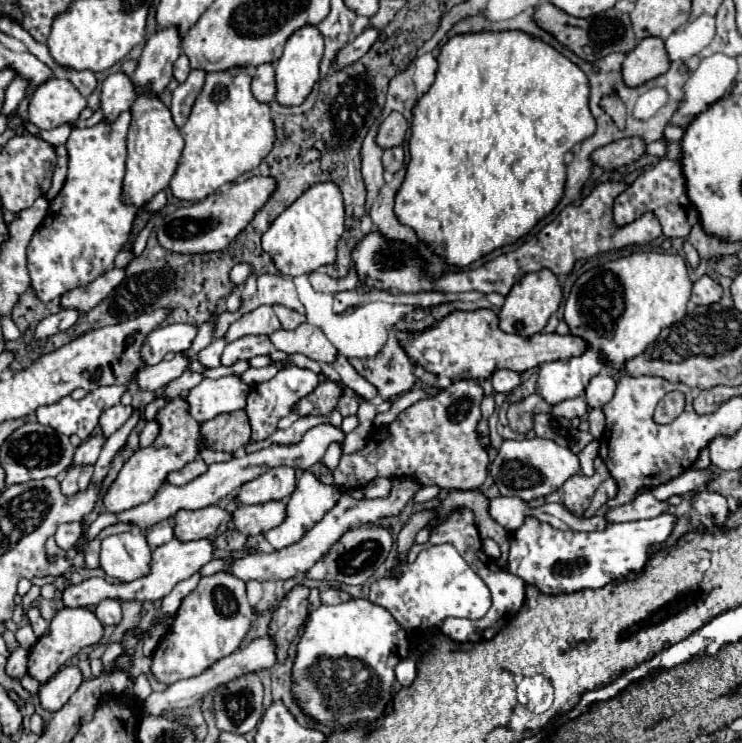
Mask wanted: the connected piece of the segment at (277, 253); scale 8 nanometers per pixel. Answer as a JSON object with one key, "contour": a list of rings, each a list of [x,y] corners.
{"contour":[[[317,183],[309,187],[293,205],[289,205],[263,233],[263,249],[271,255],[281,275],[297,277],[317,271],[321,265],[335,263],[337,239],[345,229],[343,197],[335,183]]]}

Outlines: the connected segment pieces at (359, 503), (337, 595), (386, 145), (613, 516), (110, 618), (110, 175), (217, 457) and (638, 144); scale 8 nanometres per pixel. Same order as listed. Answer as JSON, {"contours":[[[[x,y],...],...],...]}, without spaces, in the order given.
{"contours":[[[[401,477],[401,479],[393,479],[393,487],[391,493],[385,499],[353,499],[347,493],[341,495],[341,499],[337,501],[337,505],[325,515],[325,519],[321,519],[319,523],[315,523],[303,537],[301,541],[283,547],[281,551],[273,551],[273,553],[249,553],[241,559],[235,559],[233,563],[229,563],[229,573],[233,573],[235,577],[239,577],[241,581],[279,581],[279,579],[289,579],[295,573],[305,573],[309,571],[309,567],[313,567],[321,555],[325,555],[325,551],[329,551],[329,547],[333,543],[337,543],[337,539],[341,539],[341,535],[345,535],[345,531],[359,527],[359,525],[373,525],[379,519],[385,517],[395,517],[399,515],[405,505],[415,497],[415,493],[421,489],[421,485],[415,479],[409,477]]],[[[330,588],[327,591],[320,593],[320,599],[322,603],[335,605],[349,601],[351,598],[348,593],[341,589]]],[[[393,111],[379,127],[379,133],[375,137],[377,145],[381,149],[391,149],[391,147],[397,147],[403,143],[405,139],[405,133],[407,133],[407,121],[401,113]]],[[[643,491],[635,497],[635,501],[611,509],[605,517],[609,523],[623,523],[623,521],[639,521],[639,519],[651,519],[661,513],[665,513],[671,505],[667,501],[659,501],[653,497],[651,491]]],[[[105,599],[95,607],[95,615],[103,625],[117,625],[121,621],[121,605],[119,601]]],[[[121,113],[113,123],[107,123],[107,121],[101,121],[89,129],[73,129],[65,147],[67,147],[67,153],[69,153],[69,173],[67,173],[67,179],[63,183],[63,189],[57,193],[55,199],[49,201],[49,227],[47,229],[41,229],[41,225],[37,227],[37,231],[33,233],[31,241],[29,241],[29,249],[27,249],[27,269],[29,269],[29,275],[31,275],[31,283],[33,283],[33,289],[37,293],[37,297],[43,301],[43,303],[49,303],[51,299],[55,297],[61,297],[63,293],[71,291],[71,289],[77,289],[77,287],[83,287],[83,285],[89,285],[93,279],[101,277],[105,271],[111,271],[113,269],[113,261],[115,261],[115,255],[123,249],[123,245],[127,243],[129,239],[129,233],[131,233],[131,227],[133,227],[133,219],[135,219],[135,213],[137,209],[133,205],[125,205],[121,201],[121,191],[123,191],[123,175],[125,175],[125,157],[127,157],[127,147],[125,147],[125,139],[127,139],[127,129],[129,129],[129,123],[131,123],[131,113]]],[[[201,449],[199,451],[199,457],[211,465],[213,463],[219,463],[219,461],[229,461],[233,455],[231,453],[219,453],[219,451],[213,451],[213,449]]],[[[637,137],[619,139],[617,143],[609,143],[605,147],[599,147],[597,151],[593,151],[591,163],[605,169],[605,171],[611,171],[621,165],[635,163],[643,153],[645,153],[643,139],[637,139]]]]}

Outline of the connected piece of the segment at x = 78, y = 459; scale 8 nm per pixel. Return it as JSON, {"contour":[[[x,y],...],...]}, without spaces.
{"contour":[[[91,435],[89,439],[85,439],[77,447],[71,465],[93,465],[97,461],[103,445],[105,445],[105,437],[103,435]]]}

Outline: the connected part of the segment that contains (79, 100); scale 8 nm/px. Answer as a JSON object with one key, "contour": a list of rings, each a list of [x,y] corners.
{"contour":[[[49,79],[41,83],[29,99],[29,121],[39,129],[55,129],[63,123],[79,119],[79,113],[87,107],[87,99],[73,87],[69,79]]]}

